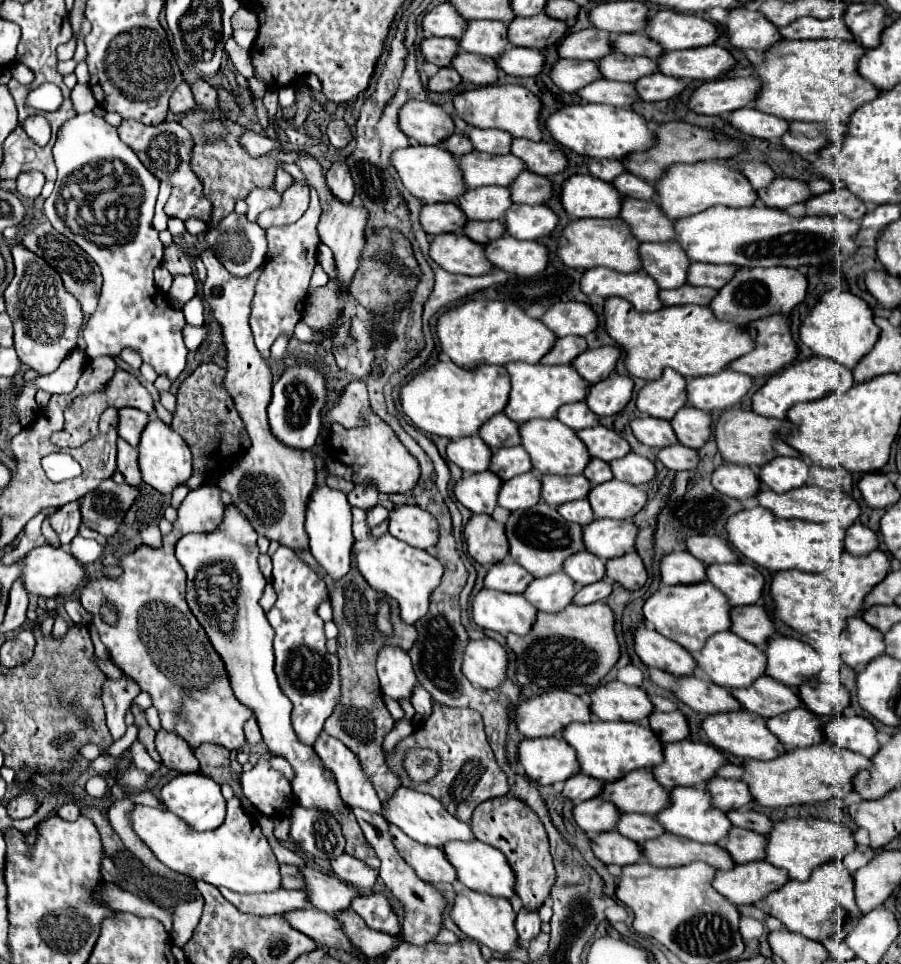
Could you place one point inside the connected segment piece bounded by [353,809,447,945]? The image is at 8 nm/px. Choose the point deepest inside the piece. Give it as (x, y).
(423, 906)

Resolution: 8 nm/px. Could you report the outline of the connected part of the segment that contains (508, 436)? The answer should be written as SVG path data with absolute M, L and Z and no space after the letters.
M497 413L495 417L491 417L491 419L479 429L479 435L481 435L481 439L483 439L491 449L521 445L519 425L513 423L505 413Z

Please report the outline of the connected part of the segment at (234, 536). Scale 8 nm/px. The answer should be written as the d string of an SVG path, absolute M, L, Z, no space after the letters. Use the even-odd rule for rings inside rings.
M225 505L225 513L217 529L209 533L189 533L181 537L175 555L187 573L187 603L193 615L205 627L213 647L221 655L225 669L229 671L235 697L255 711L263 741L269 747L269 751L285 757L295 771L295 779L291 783L295 803L303 807L325 809L335 817L339 815L337 819L341 819L339 809L343 807L343 803L341 795L337 795L337 783L333 779L333 773L329 773L329 769L323 767L319 755L311 747L299 743L289 721L291 701L279 689L273 671L275 633L259 605L265 579L257 567L257 533L251 527L249 519L245 519L245 515L235 505ZM215 563L227 563L237 575L237 581L221 581L221 595L209 595L207 581L201 581L203 569Z

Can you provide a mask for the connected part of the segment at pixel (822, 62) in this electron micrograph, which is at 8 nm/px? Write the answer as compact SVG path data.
M783 39L765 53L765 61L755 67L755 77L763 81L763 87L753 101L753 107L777 115L787 121L817 121L817 123L849 123L853 111L863 103L873 101L879 89L859 75L859 59L865 55L865 47L856 39Z

